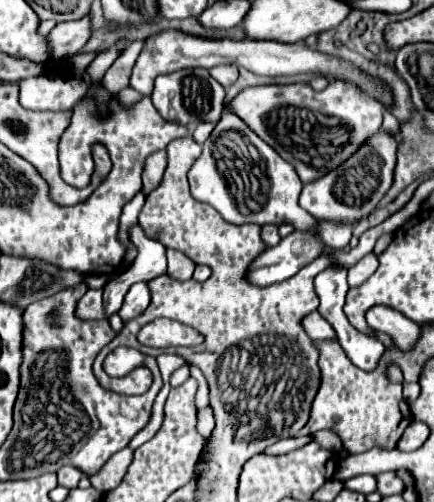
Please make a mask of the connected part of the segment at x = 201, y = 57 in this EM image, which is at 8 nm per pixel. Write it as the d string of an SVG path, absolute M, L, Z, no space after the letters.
M178 30L158 32L156 36L150 36L144 42L144 48L142 48L142 52L140 52L140 56L134 64L134 70L132 70L130 86L134 90L138 90L140 94L150 96L152 88L154 88L154 78L158 74L176 72L176 70L182 70L182 68L212 68L212 66L220 66L220 64L244 66L246 70L260 74L260 76L318 74L318 76L324 76L328 80L342 80L346 84L354 84L358 90L362 90L364 94L368 94L370 98L380 102L384 110L392 110L392 104L394 104L392 102L392 90L384 80L360 70L350 60L342 60L338 56L328 56L324 52L308 48L304 42L298 42L298 44L282 44L282 42L272 42L272 40L252 42L248 38L244 38L244 40L204 40L204 38L188 36L188 34L178 32Z

